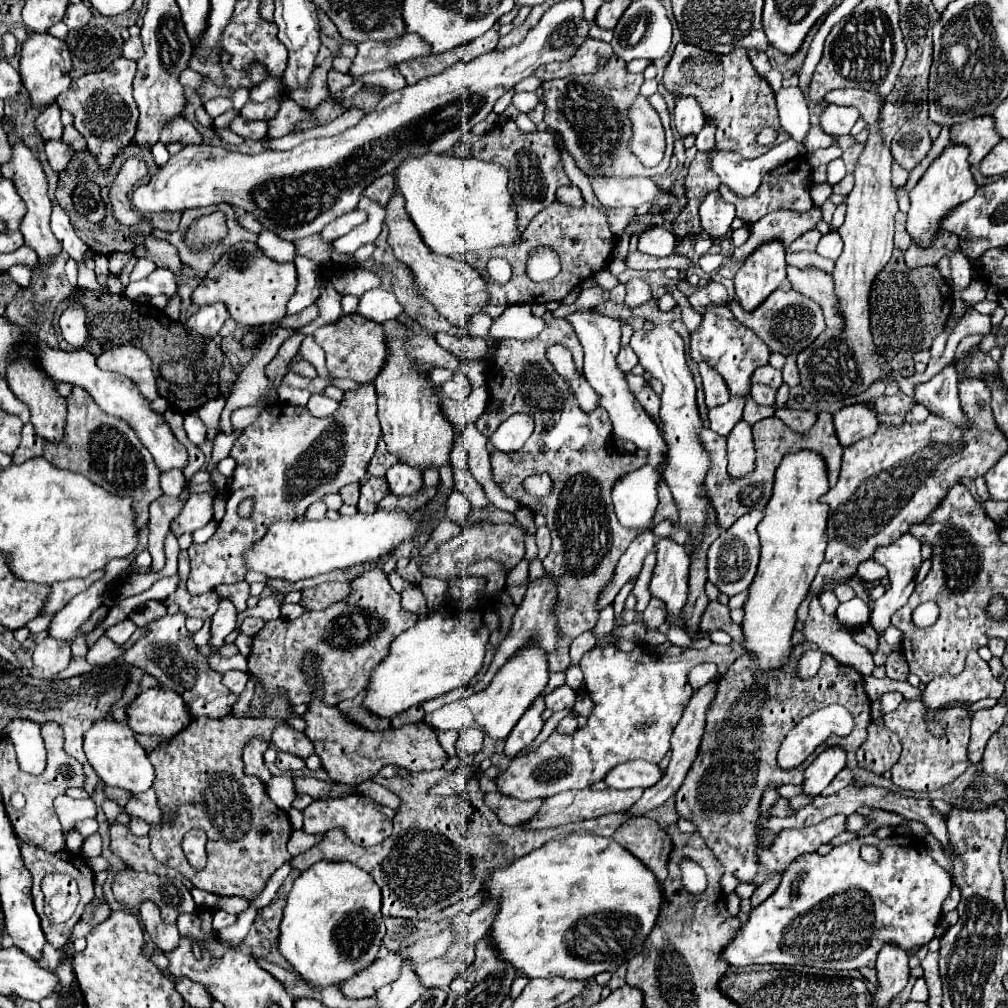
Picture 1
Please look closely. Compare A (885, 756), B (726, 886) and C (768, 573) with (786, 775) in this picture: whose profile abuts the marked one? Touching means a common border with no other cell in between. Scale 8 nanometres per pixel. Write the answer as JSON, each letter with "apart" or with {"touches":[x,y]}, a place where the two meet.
{"A":{"touches":[865,737]},"B":{"touches":[733,875]},"C":{"touches":[772,668]}}

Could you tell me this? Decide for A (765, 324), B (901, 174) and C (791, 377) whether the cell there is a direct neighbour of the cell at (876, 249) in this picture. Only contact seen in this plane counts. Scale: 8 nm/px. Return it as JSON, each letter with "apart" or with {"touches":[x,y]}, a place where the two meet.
{"A":{"touches":[811,344]},"B":{"touches":[890,176]},"C":{"touches":[798,369]}}

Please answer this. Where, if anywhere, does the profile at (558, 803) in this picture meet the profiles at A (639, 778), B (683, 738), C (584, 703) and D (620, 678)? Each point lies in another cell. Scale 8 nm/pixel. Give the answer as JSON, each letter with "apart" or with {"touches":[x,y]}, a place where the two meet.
{"A":{"touches":[627,788]},"B":{"touches":[635,801]},"C":"apart","D":{"touches":[565,790]}}

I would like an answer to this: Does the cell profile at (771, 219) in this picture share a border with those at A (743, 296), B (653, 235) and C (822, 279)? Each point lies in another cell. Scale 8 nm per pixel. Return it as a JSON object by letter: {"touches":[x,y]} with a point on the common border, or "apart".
{"A":{"touches":[765,242]},"B":"apart","C":"apart"}

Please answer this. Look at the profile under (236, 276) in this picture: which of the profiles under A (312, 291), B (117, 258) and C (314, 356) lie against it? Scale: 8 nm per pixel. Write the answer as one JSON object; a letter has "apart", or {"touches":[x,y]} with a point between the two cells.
{"A":{"touches":[295,287]},"B":"apart","C":"apart"}

